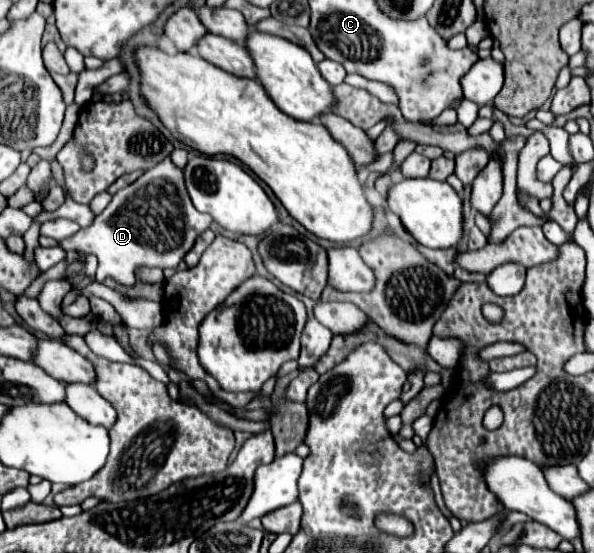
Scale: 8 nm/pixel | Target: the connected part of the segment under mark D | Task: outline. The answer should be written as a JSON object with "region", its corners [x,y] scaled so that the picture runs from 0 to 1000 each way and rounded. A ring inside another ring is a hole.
{"region":[[[286,284],[249,306],[239,320],[232,320],[222,335],[202,342],[185,371],[155,400],[152,410],[135,414],[131,421],[111,429],[101,436],[104,450],[111,454],[141,454],[155,458],[165,465],[165,490],[162,490],[162,508],[175,508],[178,501],[192,501],[195,508],[209,515],[222,515],[222,494],[229,483],[266,483],[266,486],[296,486],[310,461],[327,447],[327,436],[333,425],[340,425],[360,396],[354,389],[343,389],[327,378],[313,338],[310,338],[310,320],[306,306],[290,295]]]}

